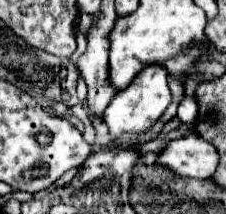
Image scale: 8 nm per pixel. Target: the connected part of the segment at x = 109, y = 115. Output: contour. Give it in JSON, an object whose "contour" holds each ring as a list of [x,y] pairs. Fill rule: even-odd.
{"contour":[[[148,66],[138,74],[138,78],[134,78],[134,82],[126,90],[120,90],[112,98],[112,102],[104,110],[104,122],[108,124],[112,142],[116,142],[120,134],[146,134],[162,118],[162,114],[166,112],[174,98],[166,78],[168,74],[162,66]]]}

